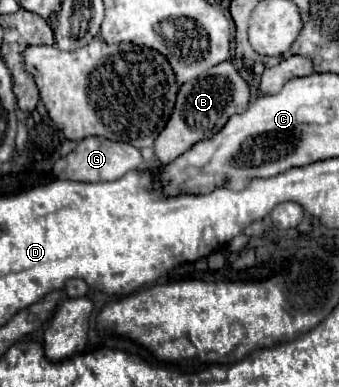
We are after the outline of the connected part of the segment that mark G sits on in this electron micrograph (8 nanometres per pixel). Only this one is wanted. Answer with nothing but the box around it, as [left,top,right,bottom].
[52,137,144,183]

